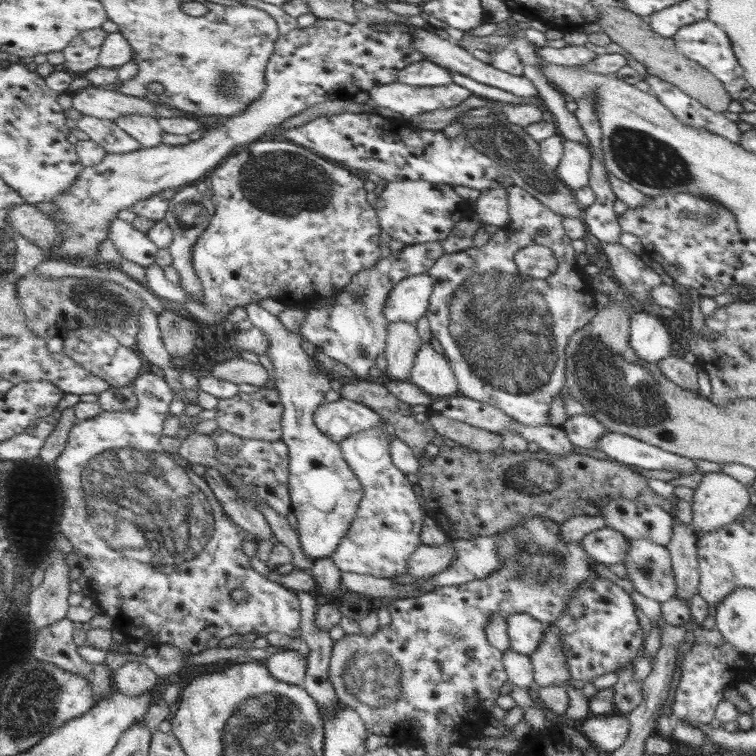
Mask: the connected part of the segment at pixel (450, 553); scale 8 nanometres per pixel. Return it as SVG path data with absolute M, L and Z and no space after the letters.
M450 538L443 545L423 545L411 558L409 574L417 578L433 578L451 568L457 558L459 554Z

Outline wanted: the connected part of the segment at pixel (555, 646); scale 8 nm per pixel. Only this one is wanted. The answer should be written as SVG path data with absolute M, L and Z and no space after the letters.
M548 631L547 638L531 656L535 678L540 687L566 686L572 680L572 669L558 634Z

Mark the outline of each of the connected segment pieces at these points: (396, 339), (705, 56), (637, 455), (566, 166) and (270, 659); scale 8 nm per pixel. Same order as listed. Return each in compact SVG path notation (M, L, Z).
M408 321L392 323L386 352L388 372L384 377L410 381L418 353L425 343L417 324Z
M705 18L684 25L678 29L672 40L680 54L711 72L723 84L733 100L740 101L754 97L754 89L744 78L744 69L736 60L728 35L715 22Z
M608 432L599 439L597 448L612 460L648 470L670 470L670 472L695 473L694 459L668 452L663 448L631 438L626 434Z
M566 139L564 161L557 170L562 182L575 192L589 184L592 158L589 149L580 142Z
M281 649L277 654L264 656L268 668L280 681L302 685L307 681L309 658L294 649Z

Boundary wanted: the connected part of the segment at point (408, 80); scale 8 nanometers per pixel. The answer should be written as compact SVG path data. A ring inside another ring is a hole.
M430 60L411 64L400 71L399 81L412 86L448 86L454 83L452 73Z

